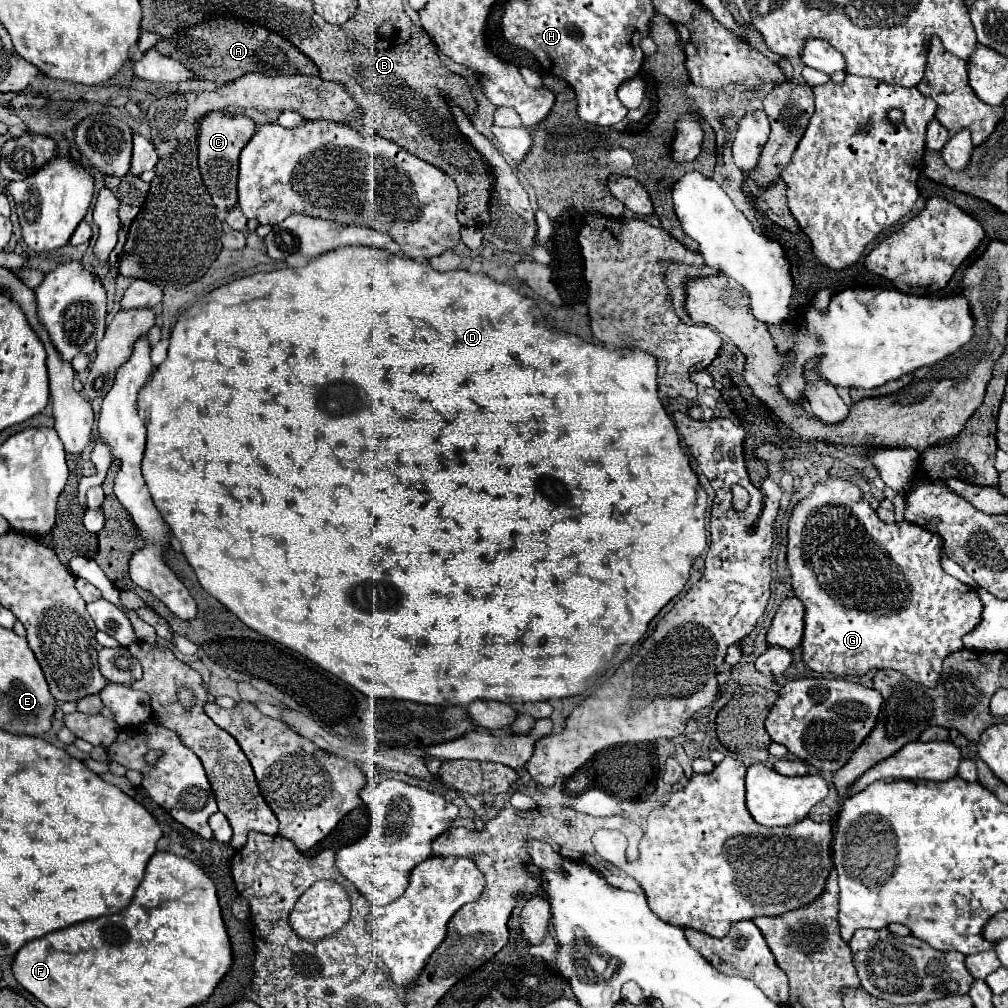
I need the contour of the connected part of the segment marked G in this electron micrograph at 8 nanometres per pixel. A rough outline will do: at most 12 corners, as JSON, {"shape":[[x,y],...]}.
{"shape":[[844,478],[788,522],[802,658],[934,688],[980,624],[942,538]]}

